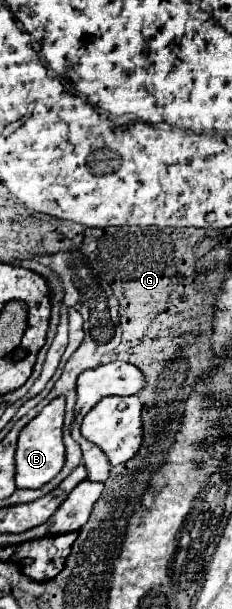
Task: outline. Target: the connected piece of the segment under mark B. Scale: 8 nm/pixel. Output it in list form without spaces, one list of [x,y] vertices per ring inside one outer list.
[[[54,398],[44,410],[22,428],[16,448],[16,486],[18,488],[42,488],[50,482],[64,466],[64,442],[62,442],[62,422],[64,422],[64,398]]]

